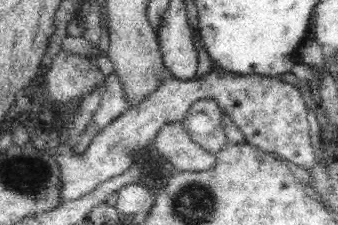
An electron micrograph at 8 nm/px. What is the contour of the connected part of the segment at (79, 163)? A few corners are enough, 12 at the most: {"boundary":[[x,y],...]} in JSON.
{"boundary":[[215,67],[168,76],[82,154],[52,156],[59,205],[127,170],[163,126],[215,100],[248,146],[317,161],[301,91]]}

